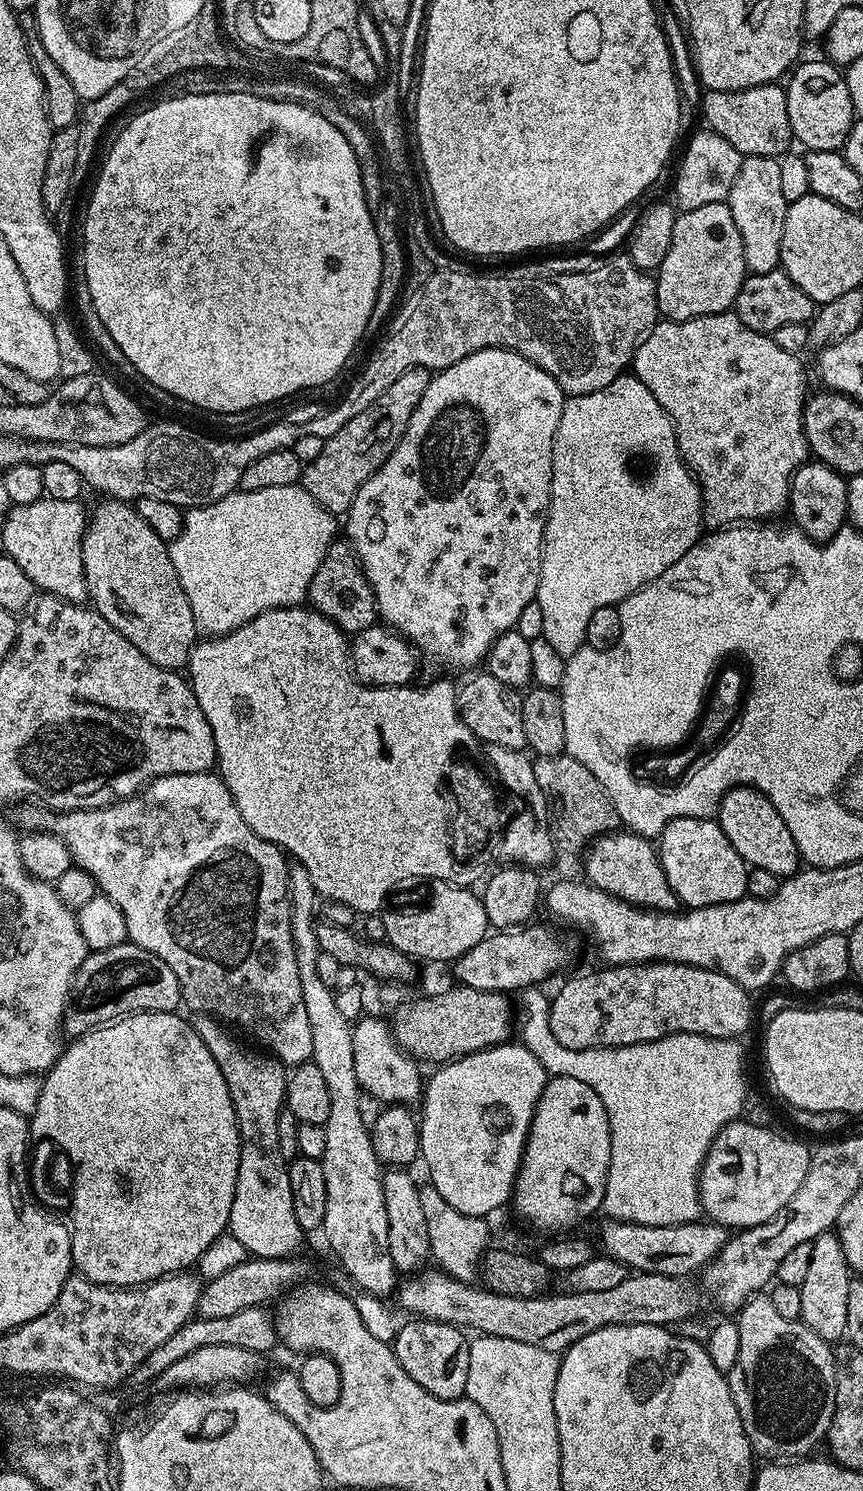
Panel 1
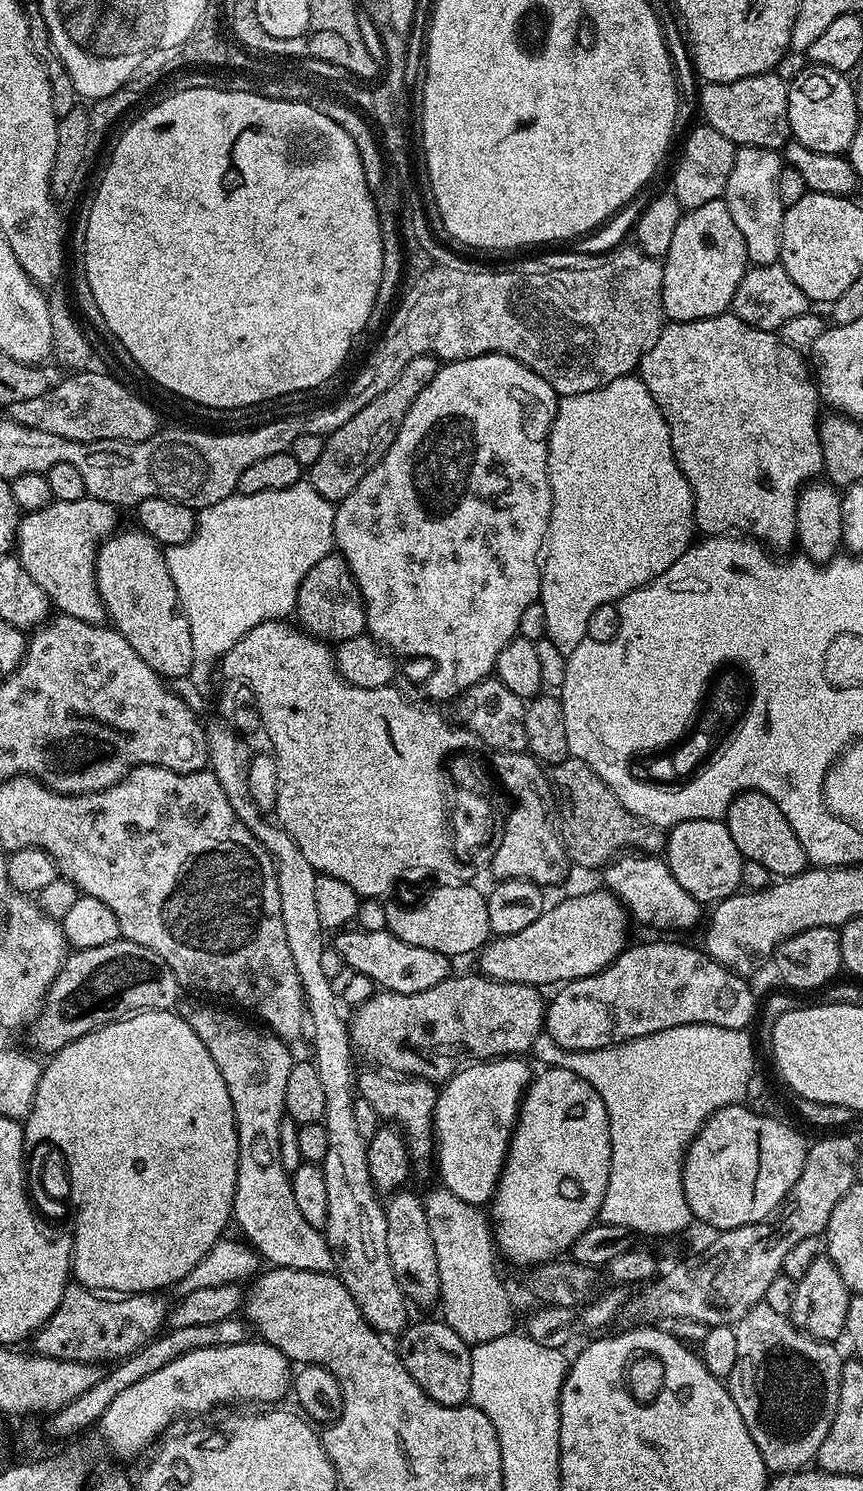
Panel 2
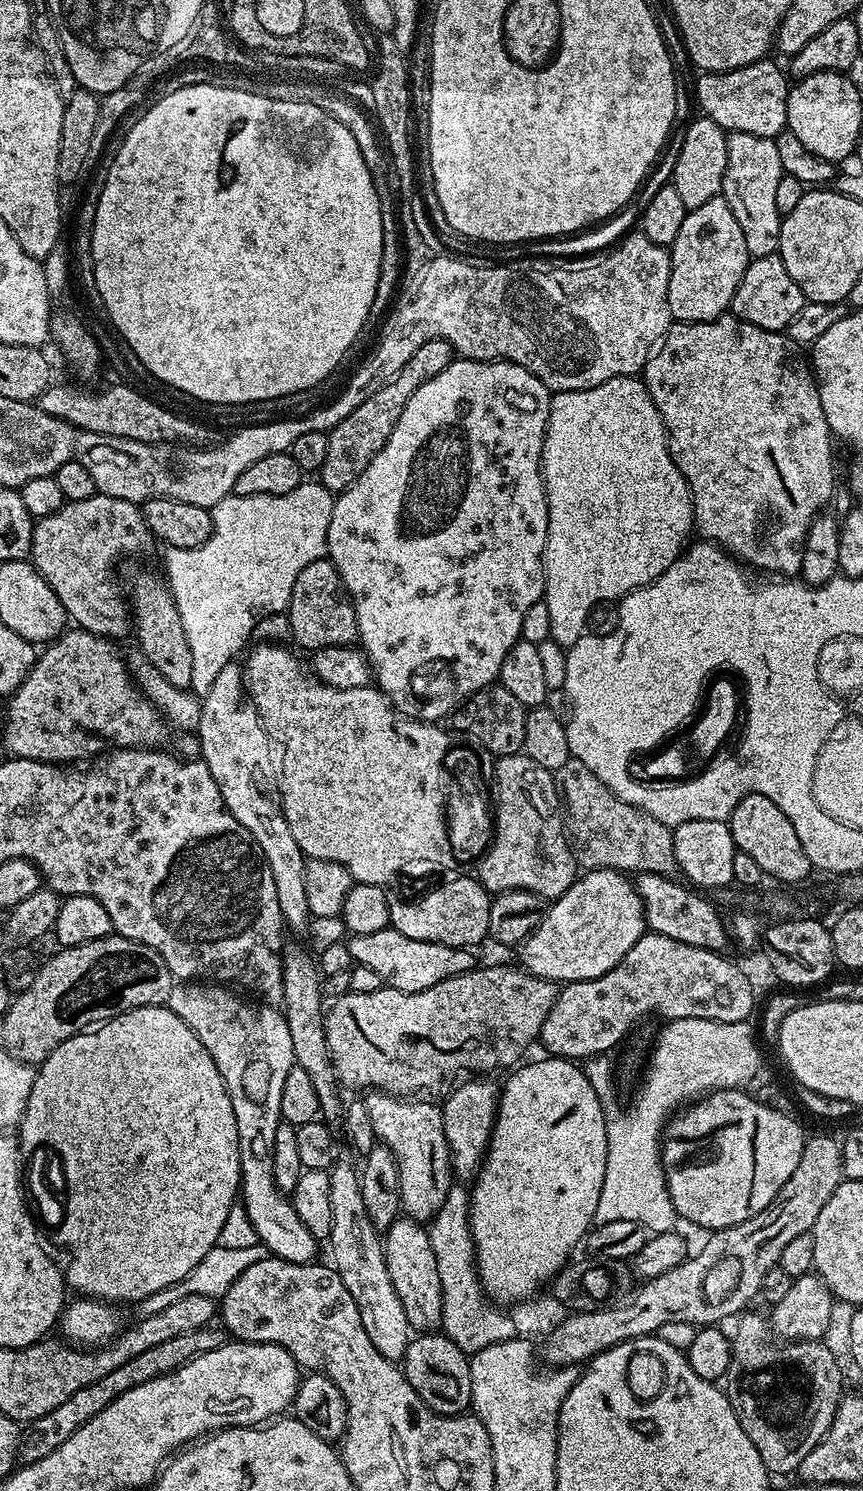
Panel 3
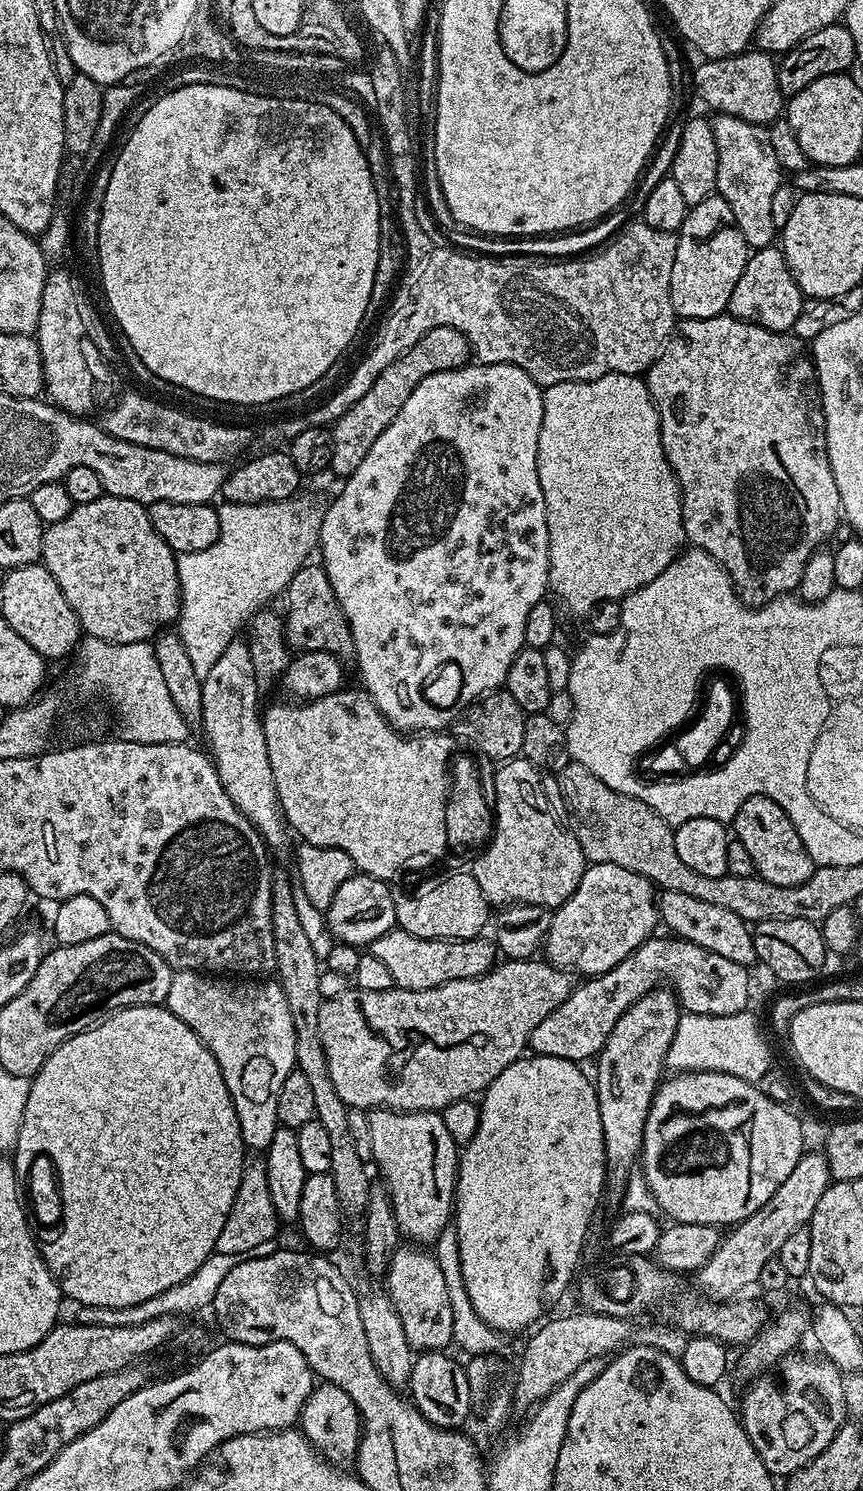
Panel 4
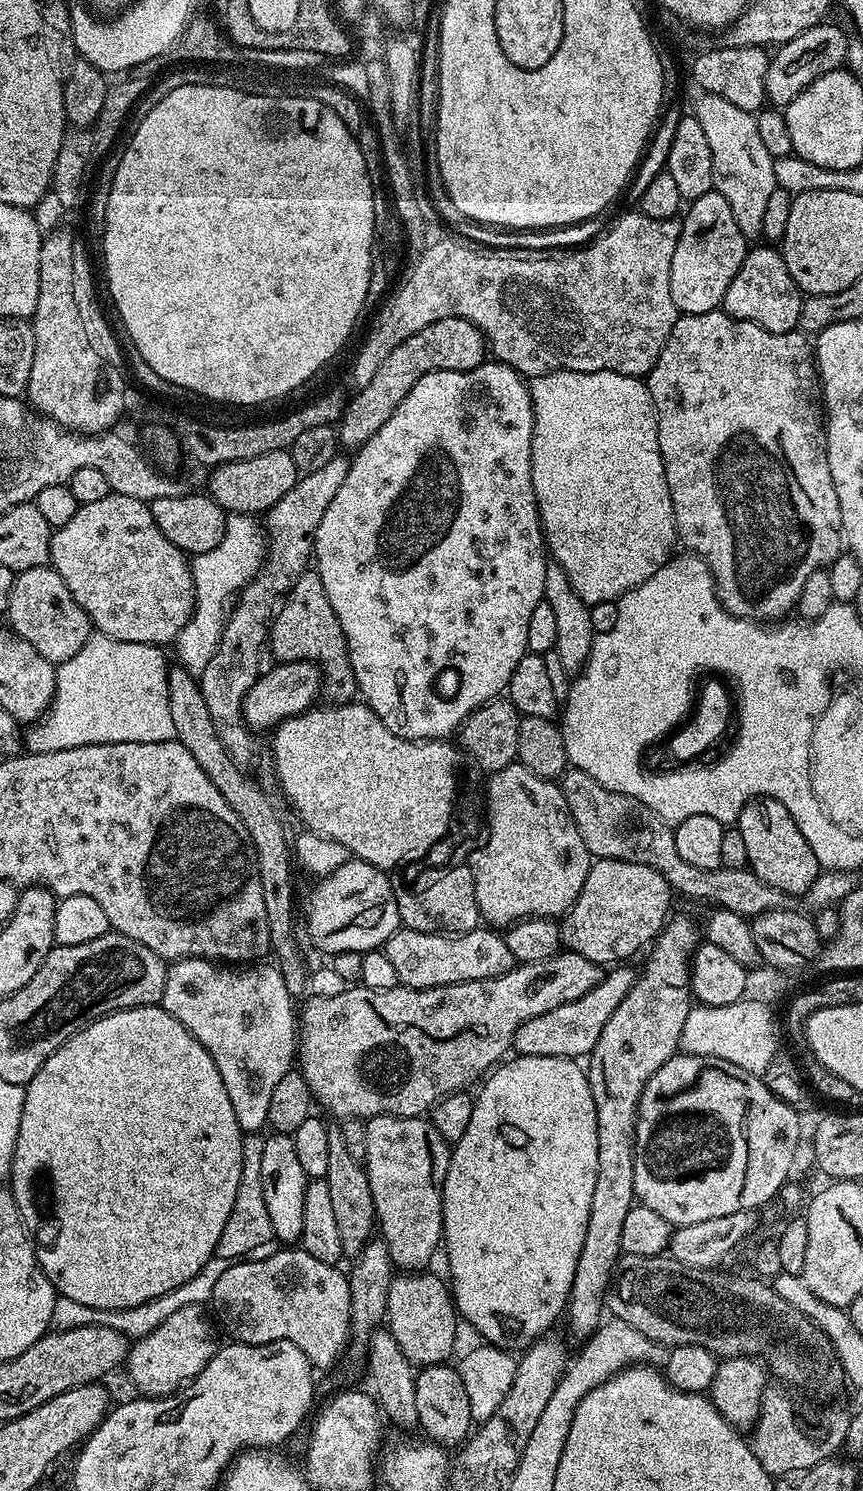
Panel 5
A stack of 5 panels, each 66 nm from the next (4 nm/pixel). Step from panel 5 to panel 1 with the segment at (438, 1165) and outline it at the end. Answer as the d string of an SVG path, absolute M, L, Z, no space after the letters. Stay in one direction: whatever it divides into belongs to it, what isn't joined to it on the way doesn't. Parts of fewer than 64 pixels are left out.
M371 1014L361 1016L352 1024L352 1037L354 1038L354 1074L358 1074L358 1082L367 1095L378 1098L381 1105L384 1106L394 1104L412 1106L415 1105L415 1100L417 1103L423 1097L426 1087L425 1073L420 1073L421 1065L397 1044L387 1019L379 1020L378 1017L371 1016Z

